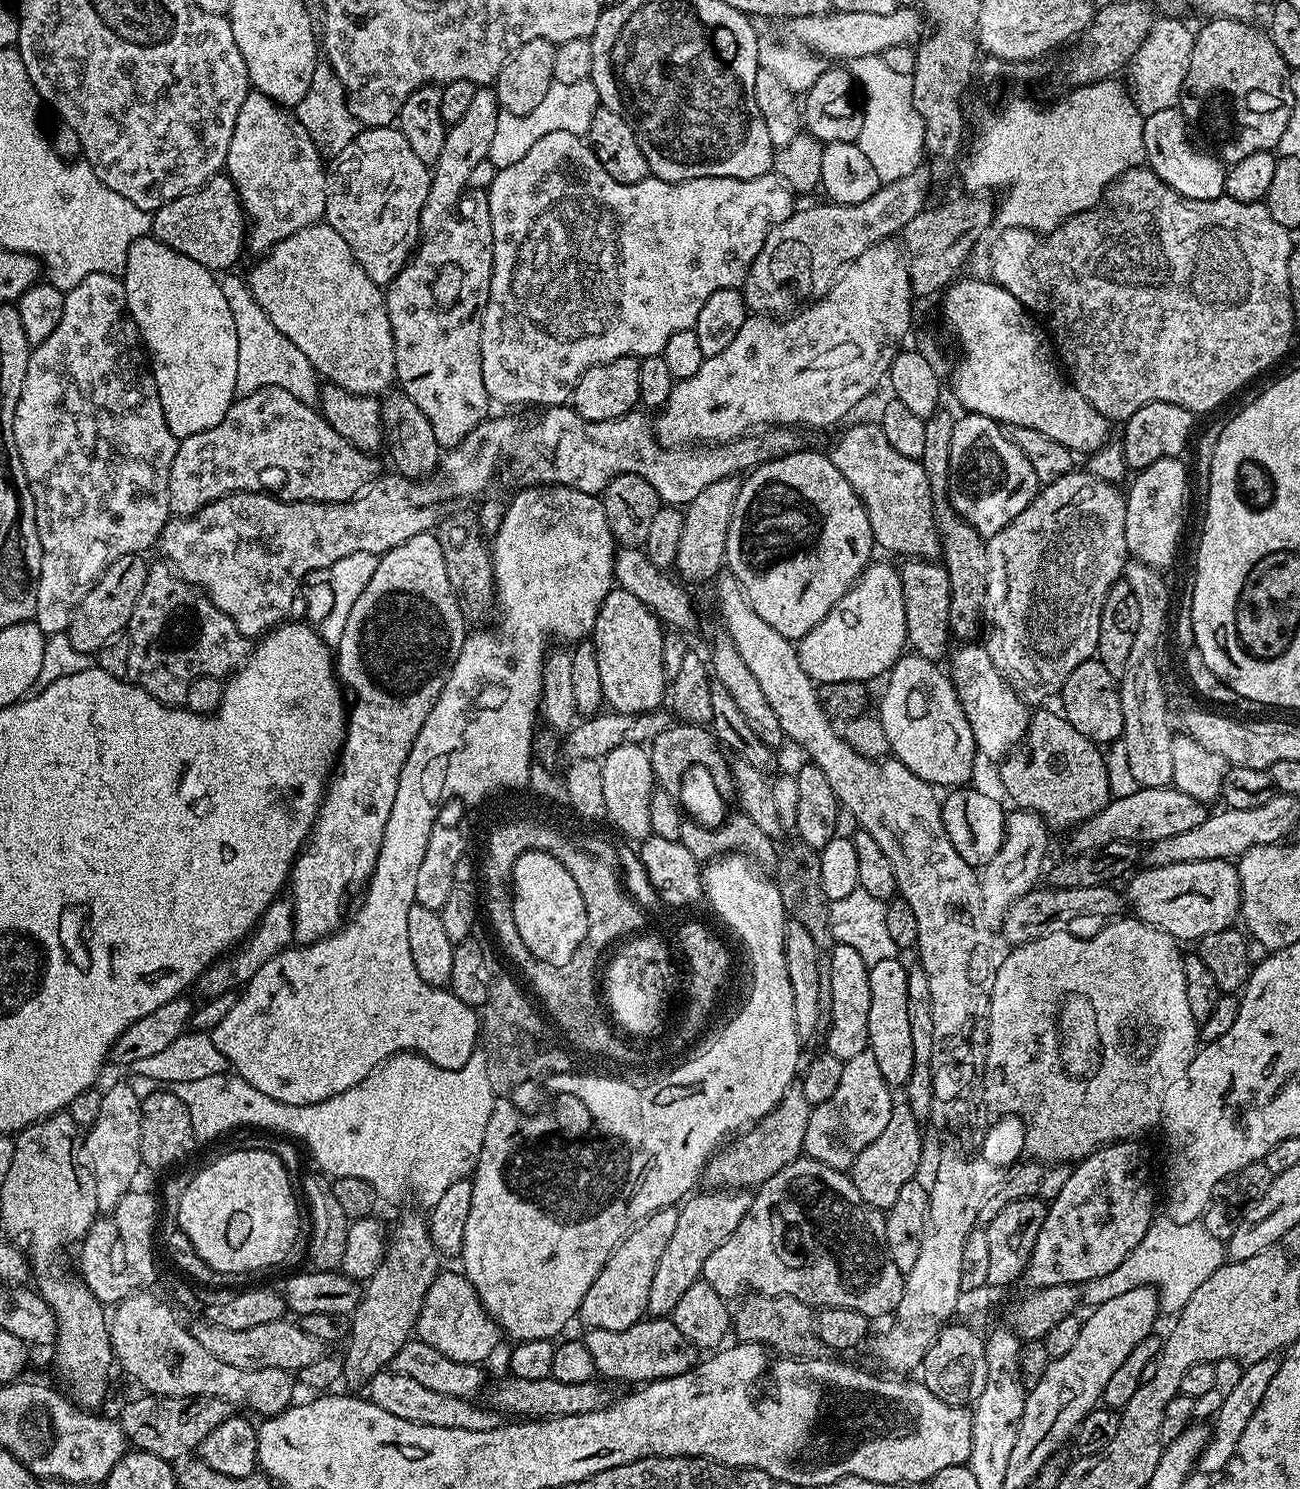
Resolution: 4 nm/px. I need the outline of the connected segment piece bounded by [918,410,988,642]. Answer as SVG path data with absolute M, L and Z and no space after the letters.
M937 410L925 420L926 439L918 458L930 482L932 509L936 519L936 533L940 535L942 563L950 578L950 626L953 637L960 642L973 639L976 627L982 624L984 607L984 579L988 569L988 550L985 537L978 534L972 521L962 519L948 500L948 467L950 466L950 438L954 434L957 417L945 410Z

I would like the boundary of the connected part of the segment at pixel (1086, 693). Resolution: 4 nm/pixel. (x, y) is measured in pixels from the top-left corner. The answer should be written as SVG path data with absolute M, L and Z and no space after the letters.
M1099 658L1074 666L1070 678L1066 678L1063 688L1058 693L1058 700L1064 703L1062 715L1068 719L1070 726L1074 726L1078 734L1095 740L1097 745L1108 746L1123 737L1124 719L1118 680L1108 673L1108 668L1102 666Z

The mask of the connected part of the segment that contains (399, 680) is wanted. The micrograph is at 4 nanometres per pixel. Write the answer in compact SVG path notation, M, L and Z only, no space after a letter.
M431 531L418 534L414 538L402 542L402 546L394 546L389 552L383 553L377 559L374 578L370 578L370 583L366 586L366 590L362 590L362 594L358 594L358 602L354 602L354 610L350 610L350 618L346 618L346 630L342 630L342 642L334 652L334 668L338 673L338 679L341 685L350 693L350 696L350 691L352 691L353 700L351 696L350 711L346 716L346 731L342 745L342 755L339 757L339 760L341 759L340 777L336 781L334 781L335 779L331 781L330 787L327 789L322 801L322 807L318 813L319 823L315 825L314 831L307 841L306 850L301 851L300 855L297 856L290 873L290 892L292 888L292 896L290 895L292 903L292 938L297 945L307 946L313 944L316 940L324 939L325 936L332 935L346 919L344 907L347 906L348 899L356 891L357 895L367 885L368 879L371 878L372 871L376 865L376 859L380 853L380 847L384 841L384 827L386 826L386 821L390 819L390 809L394 807L394 796L398 794L398 778L402 774L402 766L406 766L406 758L410 754L414 738L418 738L418 734L422 730L422 726L426 722L426 718L430 714L434 702L438 702L438 698L446 686L446 678L450 674L450 670L462 650L462 642L465 635L466 621L464 615L460 613L456 596L452 592L450 578L446 578L446 558L442 558L442 546L438 542L436 535Z

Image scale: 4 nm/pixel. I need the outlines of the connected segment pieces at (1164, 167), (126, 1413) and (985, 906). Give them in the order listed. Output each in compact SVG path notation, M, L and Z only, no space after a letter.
M1179 107L1160 110L1144 117L1144 155L1147 167L1162 182L1166 182L1179 196L1191 200L1216 200L1225 195L1225 161L1211 151L1203 152L1192 145L1188 137L1189 121Z
M140 1394L118 1415L121 1430L133 1449L149 1452L169 1462L183 1461L187 1452L195 1453L200 1444L230 1414L230 1405L213 1396L153 1396Z
M1016 808L1005 815L1002 846L998 850L998 854L994 854L994 858L990 858L990 862L983 864L978 872L980 893L982 894L982 910L984 911L984 918L989 925L999 925L1003 921L1006 910L1018 898L1022 898L1027 892L1032 891L1033 888L1041 883L1042 873L1046 868L1044 855L1048 852L1048 835L1050 835L1050 829L1037 812L1030 812L1027 808Z

